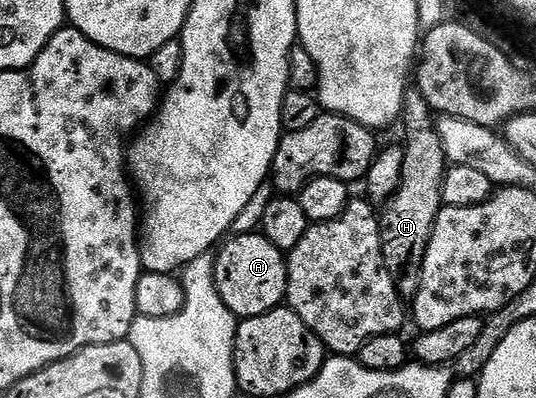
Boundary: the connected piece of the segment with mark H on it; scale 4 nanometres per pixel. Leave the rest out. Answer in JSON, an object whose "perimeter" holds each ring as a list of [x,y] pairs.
{"perimeter":[[[410,86],[405,92],[403,124],[409,140],[403,143],[405,156],[401,180],[397,192],[384,204],[380,212],[381,248],[387,273],[399,289],[401,298],[413,300],[419,293],[419,281],[423,273],[423,257],[427,257],[427,245],[435,229],[435,221],[442,209],[443,181],[447,170],[447,160],[443,141],[435,137],[435,112],[429,108],[423,93],[417,86]]]}

